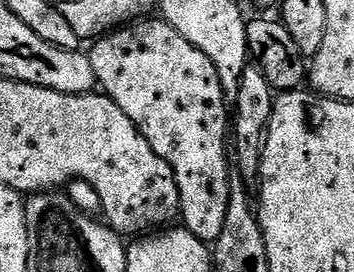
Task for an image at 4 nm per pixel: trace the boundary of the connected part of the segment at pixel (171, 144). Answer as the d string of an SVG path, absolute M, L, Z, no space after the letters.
M141 19L135 23L129 23L121 28L114 29L111 33L104 34L93 44L96 46L90 49L92 66L96 69L99 88L111 97L112 102L131 119L137 131L148 140L153 151L162 159L166 159L166 163L174 171L178 191L180 192L180 213L182 218L184 217L183 228L189 229L193 235L202 239L205 243L212 243L222 235L222 227L226 224L226 211L230 207L230 195L232 194L233 174L228 173L228 165L230 169L230 105L224 96L224 88L218 79L218 71L214 67L214 63L210 63L210 59L206 59L206 55L202 55L202 51L198 51L198 47L194 47L194 43L190 43L181 33L173 29L169 21L163 19L152 20Z

